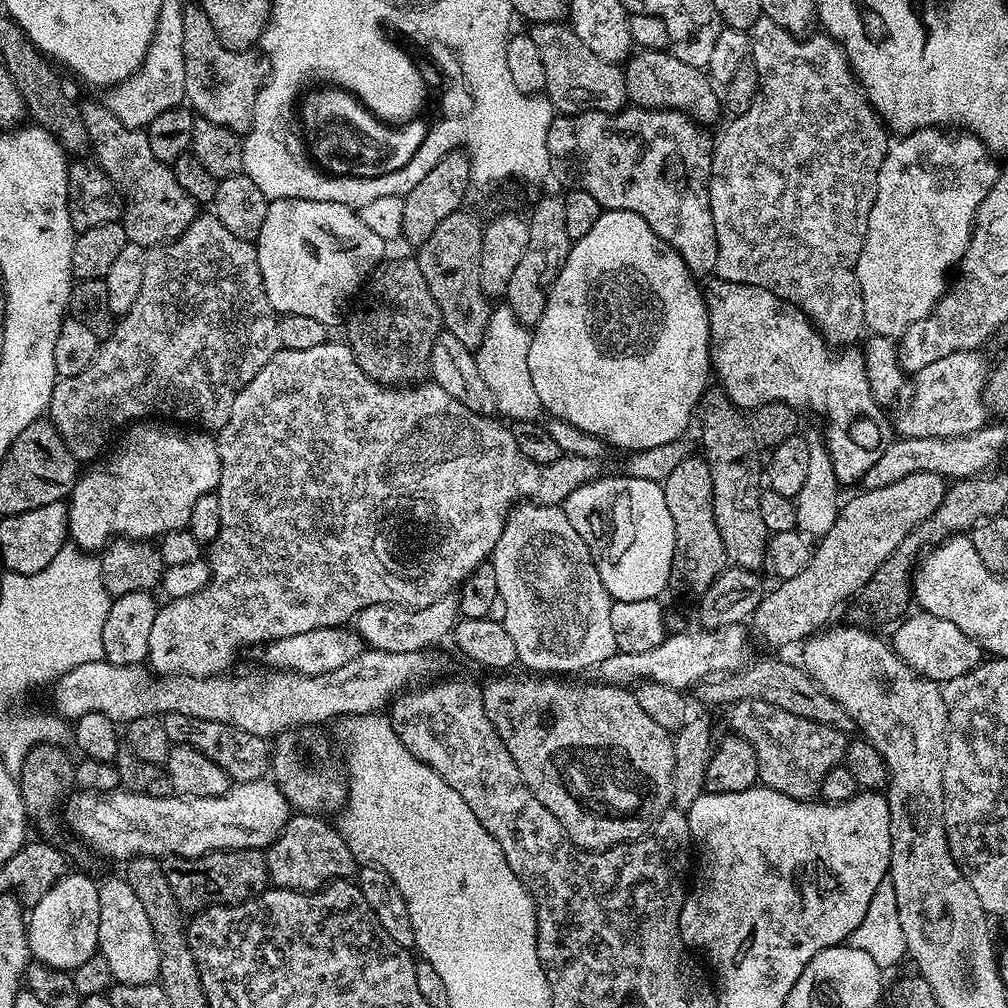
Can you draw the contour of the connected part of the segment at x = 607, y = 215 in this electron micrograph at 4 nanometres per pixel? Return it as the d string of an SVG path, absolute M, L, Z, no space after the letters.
M601 211L598 222L590 229L586 238L575 241L570 254L564 260L560 272L552 289L546 298L546 310L542 310L542 318L531 329L532 341L529 350L530 375L533 378L535 393L540 399L540 407L549 417L565 420L578 430L586 430L586 434L594 434L605 444L616 448L628 448L629 453L650 450L654 446L664 446L666 442L679 440L685 434L688 423L693 423L694 413L697 411L700 399L709 387L710 361L708 358L708 311L704 305L704 293L701 285L696 285L691 272L688 271L686 262L675 252L638 214L633 212Z

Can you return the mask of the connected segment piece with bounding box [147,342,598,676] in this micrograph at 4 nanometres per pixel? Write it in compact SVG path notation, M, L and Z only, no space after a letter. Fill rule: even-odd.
M347 343L314 346L310 350L285 348L274 354L258 374L234 398L230 422L218 429L216 445L220 455L220 487L218 495L222 506L222 526L218 538L207 549L206 559L212 577L198 594L168 600L156 609L154 627L150 630L150 648L147 663L156 674L183 674L211 676L235 658L236 652L272 643L273 640L306 634L306 630L344 626L366 606L398 604L412 606L437 596L447 596L464 583L479 564L491 557L494 546L504 529L504 521L513 507L521 502L563 505L564 499L578 486L597 479L597 461L561 455L552 464L535 464L518 450L514 434L507 423L491 416L480 416L450 398L442 386L434 382L417 382L411 386L385 386L367 376Z

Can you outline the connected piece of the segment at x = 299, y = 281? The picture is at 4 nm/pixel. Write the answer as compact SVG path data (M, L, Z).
M282 198L281 200L271 201L266 210L266 222L262 222L262 230L254 243L258 254L258 266L262 270L262 282L266 286L266 298L270 298L270 306L273 312L277 314L302 314L305 318L318 318L318 322L329 326L335 325L334 322L339 318L340 311L344 308L344 303L353 295L352 300L361 291L362 285L376 271L377 265L386 256L386 253L384 253L386 242L382 238L378 238L378 234L371 232L360 221L359 215L353 209L338 202L314 202L313 200L303 200L302 198Z

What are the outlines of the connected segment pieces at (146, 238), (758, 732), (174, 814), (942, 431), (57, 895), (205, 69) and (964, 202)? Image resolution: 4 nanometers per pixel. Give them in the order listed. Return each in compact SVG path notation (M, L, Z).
M85 103L82 111L88 143L94 156L96 152L95 163L116 183L120 195L124 197L122 223L128 243L147 250L180 237L190 222L194 222L198 205L188 197L186 190L182 190L182 186L178 186L178 178L174 178L171 167L154 158L147 131L126 126L103 103Z
M742 700L731 705L728 720L732 723L731 731L742 737L750 746L754 746L754 754L758 758L759 783L765 788L773 788L795 800L812 800L819 793L822 778L830 774L830 770L841 767L844 763L844 752L850 743L849 737L828 724L796 717L770 702L760 700Z
M265 778L246 782L233 783L222 796L163 796L154 798L145 792L131 790L124 792L82 792L69 795L68 824L74 828L90 847L96 847L100 852L112 851L114 855L124 855L124 858L135 856L150 856L163 858L166 856L204 856L208 852L219 852L233 848L267 849L286 826L290 815L288 799L282 794L280 787L271 779Z
M976 350L946 354L930 366L914 373L916 385L908 405L894 416L894 428L901 437L942 438L953 440L956 436L969 436L974 430L989 423L990 413L984 407L983 390L988 381L989 365L984 365L981 353Z
M69 871L54 885L37 904L31 905L30 915L26 920L28 929L28 950L33 961L45 964L51 968L71 970L82 966L86 958L97 955L98 949L98 884L94 879L83 876L80 872Z
M185 3L182 14L182 58L186 62L186 100L199 119L218 122L230 130L247 134L254 122L254 102L262 87L260 64L251 51L239 52L222 46L210 18L199 3Z
M919 128L917 132L906 132L889 139L888 153L882 162L882 170L878 170L878 194L874 198L874 206L870 210L866 242L862 246L862 254L858 254L858 262L856 263L856 277L860 283L862 302L864 303L864 322L875 335L896 338L903 336L910 325L929 316L932 309L936 307L936 303L944 295L946 281L949 279L950 273L959 265L961 258L966 254L966 246L972 237L972 223L976 221L978 206L982 206L982 200L986 198L986 194L990 194L990 186L994 186L994 182L1000 176L998 164L995 164L991 159L995 160L977 136L957 134L955 131L943 128Z

